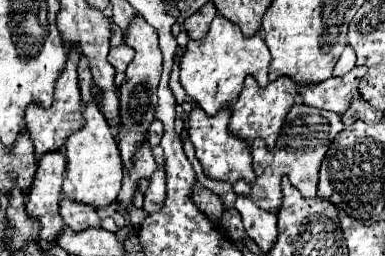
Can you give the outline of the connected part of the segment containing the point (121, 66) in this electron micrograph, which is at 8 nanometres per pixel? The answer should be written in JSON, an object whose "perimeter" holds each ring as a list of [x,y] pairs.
{"perimeter":[[[125,43],[119,45],[119,47],[111,47],[111,51],[109,51],[109,63],[117,71],[117,75],[115,75],[117,83],[121,83],[125,79],[125,69],[127,69],[131,59],[133,59],[133,49],[129,49]]]}

